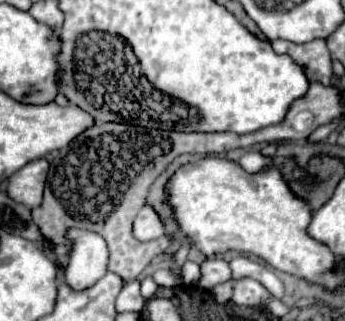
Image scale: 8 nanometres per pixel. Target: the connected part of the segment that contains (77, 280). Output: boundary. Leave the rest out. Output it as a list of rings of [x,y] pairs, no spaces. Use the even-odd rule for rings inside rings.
[[[73,228],[67,232],[67,236],[73,240],[73,246],[65,270],[65,284],[73,290],[85,290],[107,274],[107,244],[99,234],[87,230]]]

